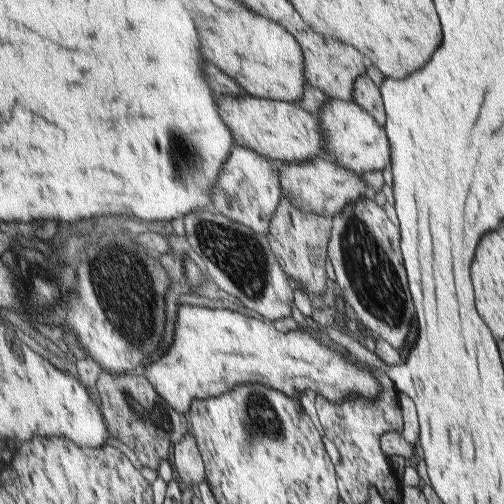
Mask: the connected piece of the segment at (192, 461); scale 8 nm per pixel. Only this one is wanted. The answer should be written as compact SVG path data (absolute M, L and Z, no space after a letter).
M191 432L184 434L182 442L174 444L174 464L178 476L187 486L205 481L205 465Z

